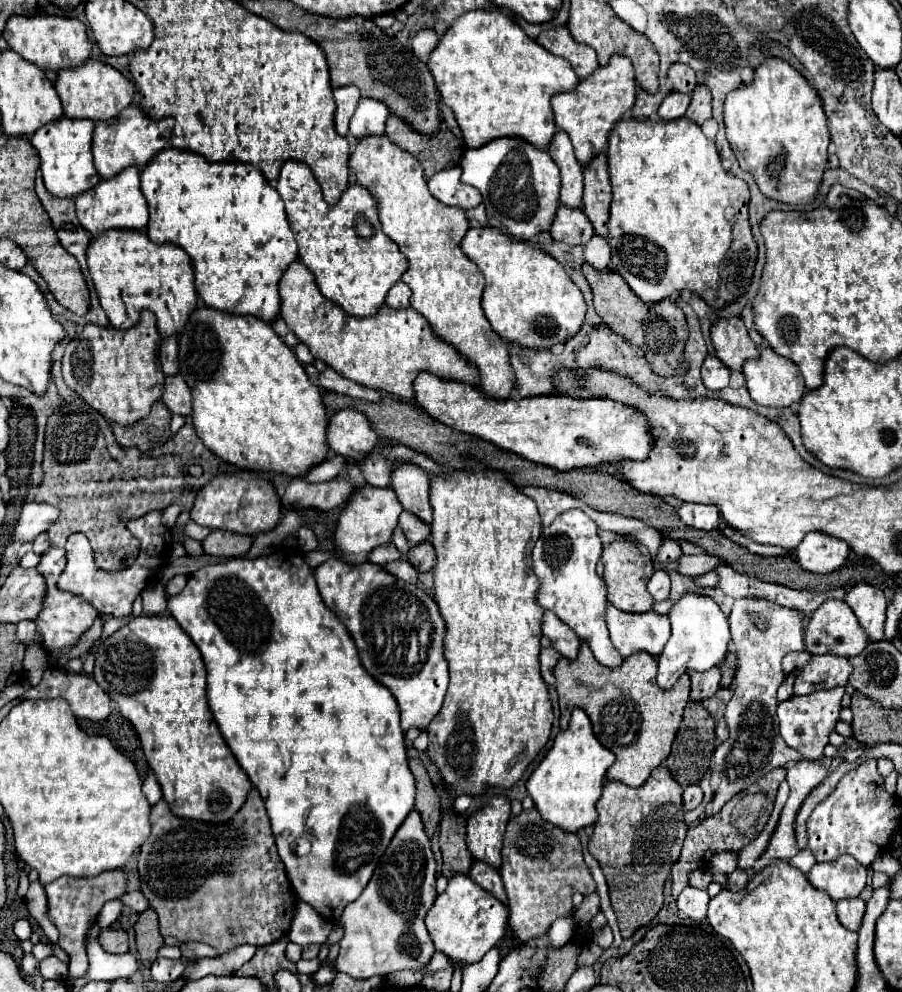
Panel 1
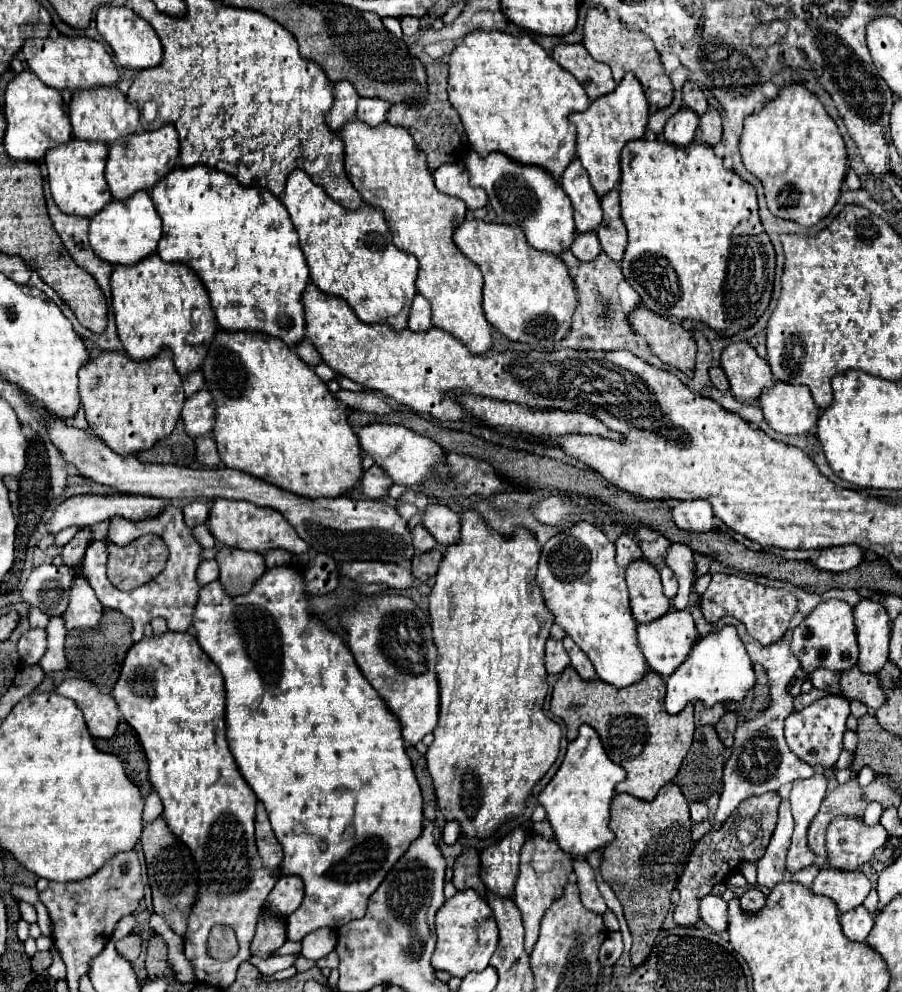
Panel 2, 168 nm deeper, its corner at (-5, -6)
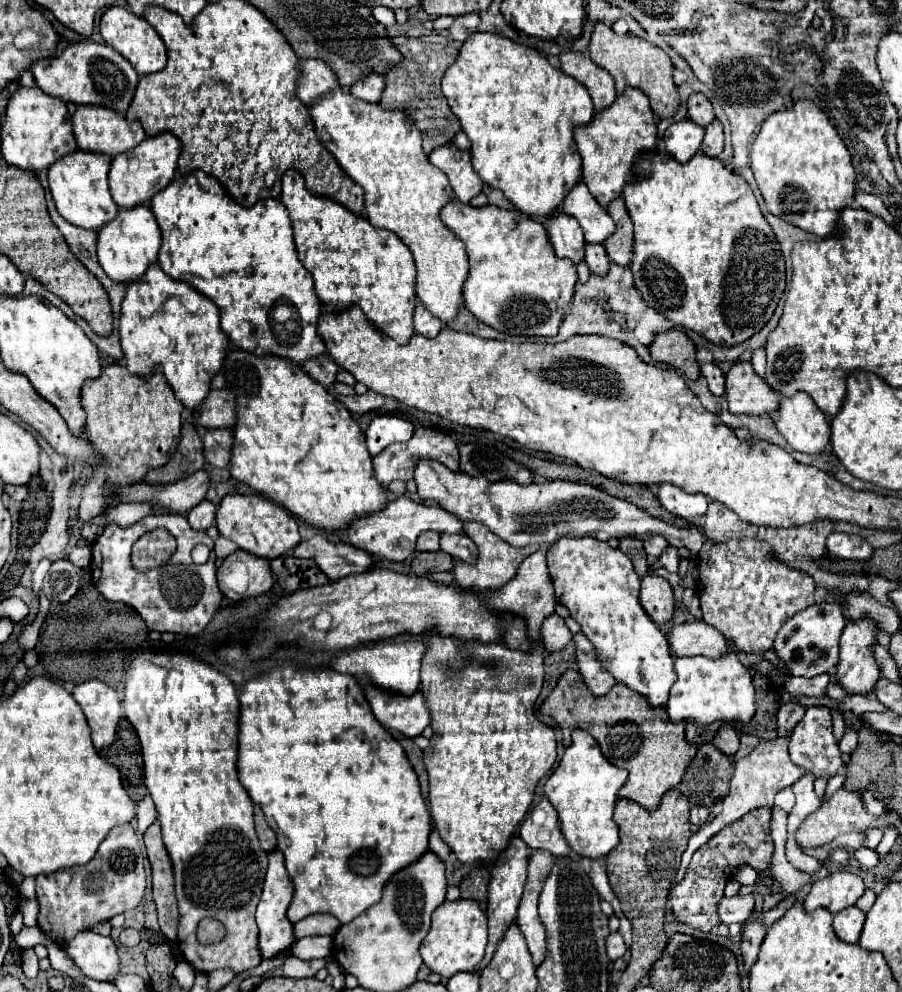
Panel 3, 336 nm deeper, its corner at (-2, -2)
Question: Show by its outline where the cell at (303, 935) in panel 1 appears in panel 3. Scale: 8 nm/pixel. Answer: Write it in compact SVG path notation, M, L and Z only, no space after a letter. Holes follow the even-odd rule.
M304 937L304 939L294 941L290 951L294 957L302 961L328 957L332 951L332 937Z

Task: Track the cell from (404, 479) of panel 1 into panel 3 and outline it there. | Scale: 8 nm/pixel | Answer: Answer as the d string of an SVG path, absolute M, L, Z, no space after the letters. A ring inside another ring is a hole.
M442 533L440 551L466 563L474 563L478 559L478 549L474 549L474 543L464 533Z

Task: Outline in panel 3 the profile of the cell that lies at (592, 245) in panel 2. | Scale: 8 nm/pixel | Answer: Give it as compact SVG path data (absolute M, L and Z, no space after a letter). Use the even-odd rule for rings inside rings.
M586 243L584 245L584 261L590 267L590 273L598 273L598 275L606 275L608 271L608 257L604 251L604 245L596 245L596 243Z

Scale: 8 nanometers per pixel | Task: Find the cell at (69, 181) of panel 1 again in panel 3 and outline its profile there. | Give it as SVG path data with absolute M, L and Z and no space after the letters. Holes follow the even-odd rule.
M78 149L48 167L48 183L50 183L54 203L56 203L58 213L66 221L70 221L82 229L96 231L118 215L118 207L114 205L110 191L108 191L110 161L112 161L112 157L108 157L104 153L88 153L88 151Z

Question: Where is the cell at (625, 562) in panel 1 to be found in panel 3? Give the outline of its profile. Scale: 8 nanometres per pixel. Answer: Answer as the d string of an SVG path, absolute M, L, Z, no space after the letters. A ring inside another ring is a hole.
M646 573L640 579L640 605L656 625L670 621L674 613L674 593L670 583L660 575Z

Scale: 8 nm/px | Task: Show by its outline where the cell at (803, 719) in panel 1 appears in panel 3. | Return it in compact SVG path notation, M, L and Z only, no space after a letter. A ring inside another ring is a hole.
M816 705L816 707L808 707L806 715L802 717L802 721L794 727L792 735L790 735L790 757L796 765L804 767L806 771L814 773L816 777L822 775L836 775L842 769L842 753L840 747L834 739L832 733L832 717L830 717L830 709L824 705Z

